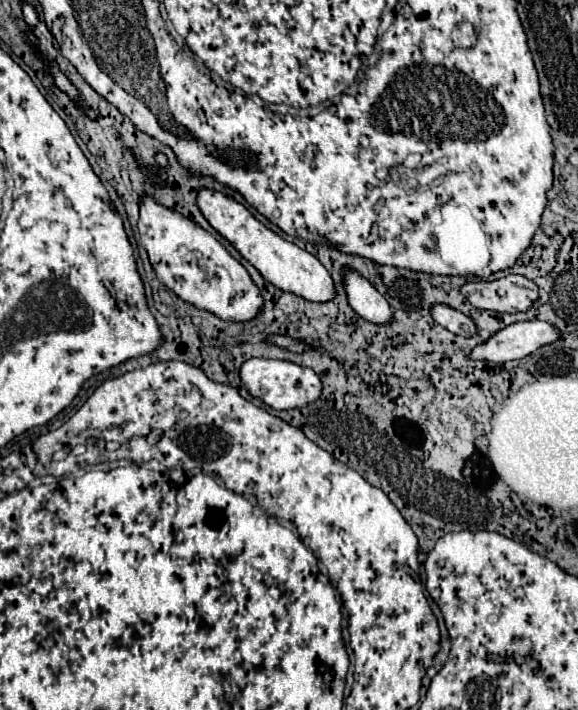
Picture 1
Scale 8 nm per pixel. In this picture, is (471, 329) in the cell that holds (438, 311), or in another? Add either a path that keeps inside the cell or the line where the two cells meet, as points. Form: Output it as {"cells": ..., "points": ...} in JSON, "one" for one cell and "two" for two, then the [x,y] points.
{"cells":"one","points":[[468,322]]}

